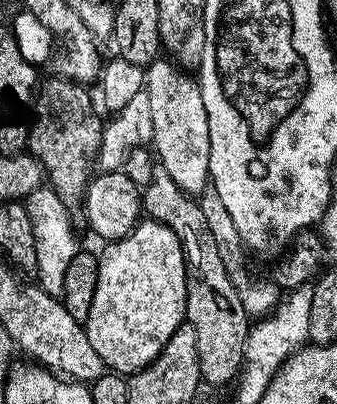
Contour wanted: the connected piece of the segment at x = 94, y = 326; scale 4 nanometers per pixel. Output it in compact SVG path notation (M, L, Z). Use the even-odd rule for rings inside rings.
M139 220L138 226L124 239L111 241L98 258L99 282L92 298L91 310L84 324L88 340L105 368L123 375L139 373L164 351L168 339L187 320L185 293L185 255L182 242L162 222Z

